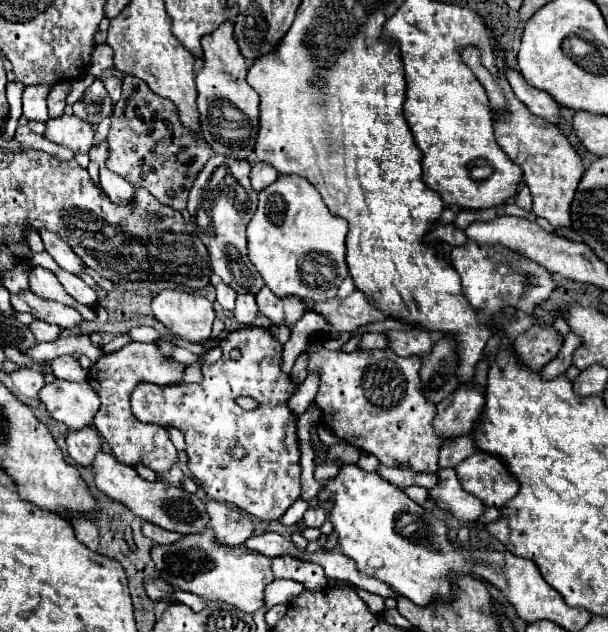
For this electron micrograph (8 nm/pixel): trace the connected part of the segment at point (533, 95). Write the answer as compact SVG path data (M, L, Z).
M506 68L506 76L518 100L522 100L532 114L540 116L550 124L558 124L562 120L562 106L554 104L554 98L546 96L546 92L538 92L534 86L522 80L522 74L516 68Z

